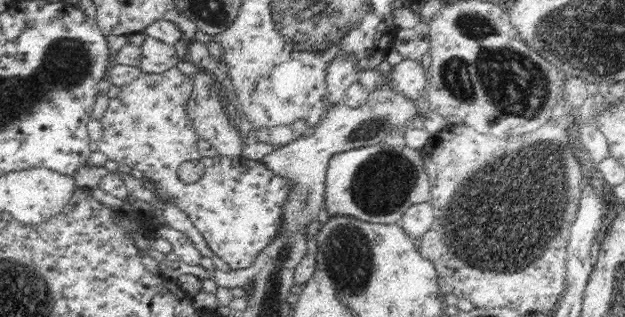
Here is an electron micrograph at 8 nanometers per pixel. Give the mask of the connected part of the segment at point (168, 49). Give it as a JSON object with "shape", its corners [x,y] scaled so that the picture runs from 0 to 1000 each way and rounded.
{"shape":[[[227,114],[221,129],[226,142],[226,199],[222,215],[227,227],[237,233],[261,230],[269,224],[269,218],[290,208],[288,174],[282,145],[238,114]]]}

